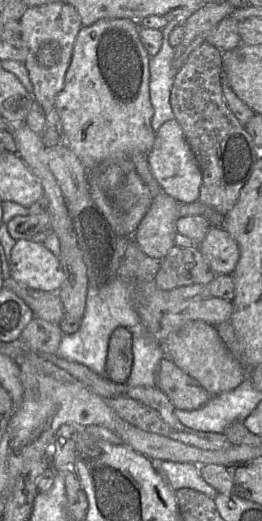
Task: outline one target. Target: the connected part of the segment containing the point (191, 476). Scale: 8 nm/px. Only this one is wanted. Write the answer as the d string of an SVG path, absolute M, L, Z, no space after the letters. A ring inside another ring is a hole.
M161 459L151 460L156 471L174 492L180 488L190 488L202 492L214 501L218 492L202 479L198 471L198 465Z

